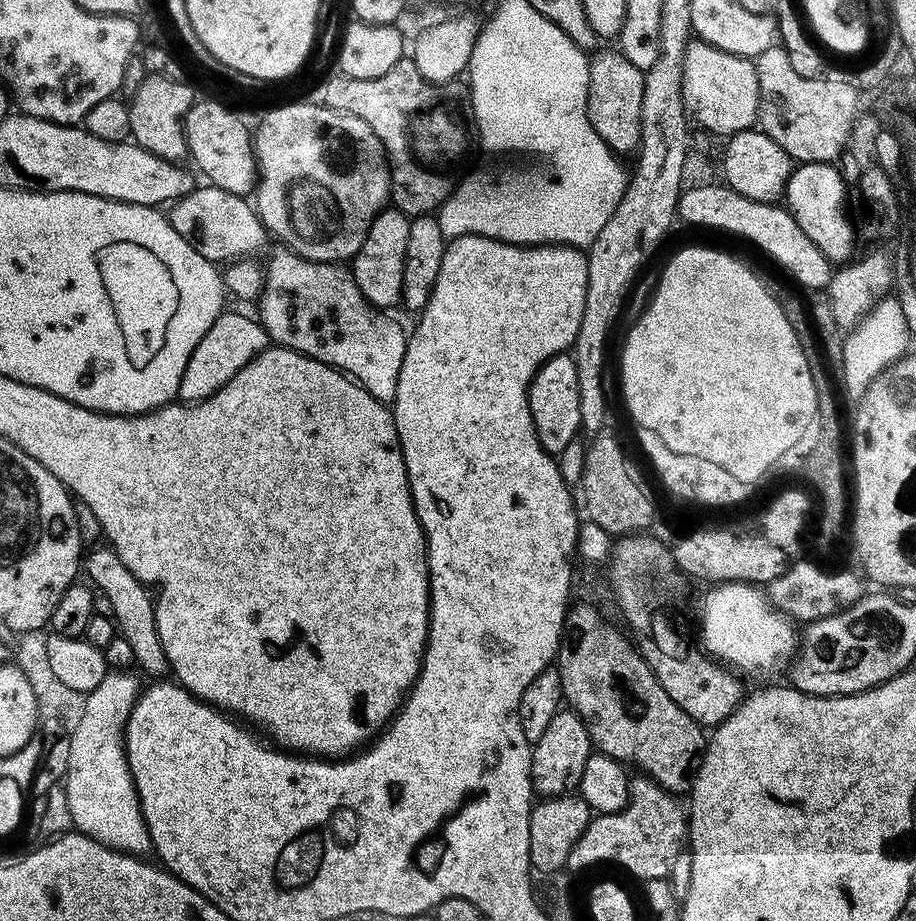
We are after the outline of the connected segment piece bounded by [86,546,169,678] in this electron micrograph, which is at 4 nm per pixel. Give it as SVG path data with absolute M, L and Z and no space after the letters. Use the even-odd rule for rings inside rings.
M110 546L96 548L86 556L86 572L99 595L108 599L110 615L118 629L118 636L125 639L133 650L133 658L141 673L149 672L152 678L160 678L163 672L169 671L166 650L162 650L162 638L158 638L158 622L156 621L156 606L153 593L118 558L118 554Z

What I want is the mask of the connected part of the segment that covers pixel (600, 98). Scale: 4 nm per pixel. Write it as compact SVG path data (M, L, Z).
M599 49L589 59L588 117L599 136L617 154L632 153L640 145L642 98L645 97L645 80L640 69L619 52L619 49Z

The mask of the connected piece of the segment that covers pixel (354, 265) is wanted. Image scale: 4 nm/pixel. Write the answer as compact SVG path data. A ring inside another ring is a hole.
M391 206L385 207L374 218L361 249L350 260L350 271L358 290L377 310L392 310L400 304L402 294L402 266L406 262L406 238L410 238L409 217Z

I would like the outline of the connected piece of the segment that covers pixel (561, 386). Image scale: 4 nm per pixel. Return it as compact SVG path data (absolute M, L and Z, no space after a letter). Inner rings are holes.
M571 355L551 356L546 363L541 364L528 391L528 405L538 438L548 452L559 454L566 450L566 445L571 440L581 435L578 370Z

